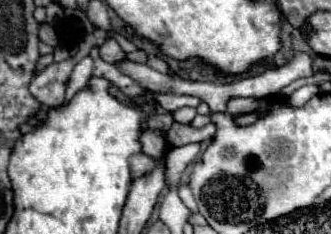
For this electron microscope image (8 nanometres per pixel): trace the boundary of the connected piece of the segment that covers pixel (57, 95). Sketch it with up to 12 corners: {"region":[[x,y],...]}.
{"region":[[75,62],[49,64],[31,80],[43,106],[59,106]]}

